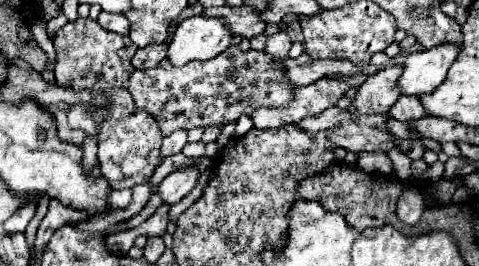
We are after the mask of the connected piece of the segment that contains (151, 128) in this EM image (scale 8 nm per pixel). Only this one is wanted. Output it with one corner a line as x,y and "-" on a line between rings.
105,89
107,97
111,97
111,105
105,109
109,111
107,121
95,123
91,117
93,109
101,109
101,105
73,105
69,109
69,127
85,131
87,137
97,137
99,147
99,169
101,175
109,181
113,189
127,189
139,183
147,183
153,175
153,169
161,163
159,147
161,147
161,131
157,121
147,113
139,111
133,103
133,97
127,89

